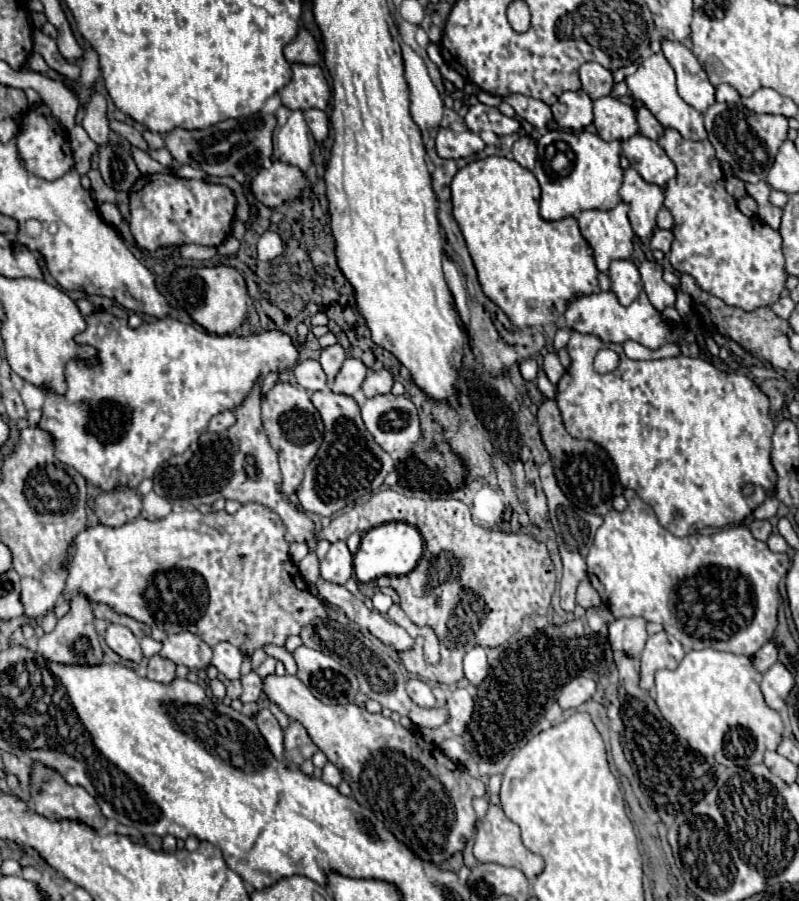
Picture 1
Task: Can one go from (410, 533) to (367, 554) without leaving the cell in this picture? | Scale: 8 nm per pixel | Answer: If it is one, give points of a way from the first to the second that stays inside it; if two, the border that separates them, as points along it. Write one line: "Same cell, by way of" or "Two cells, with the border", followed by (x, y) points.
Same cell, by way of (389, 553)

